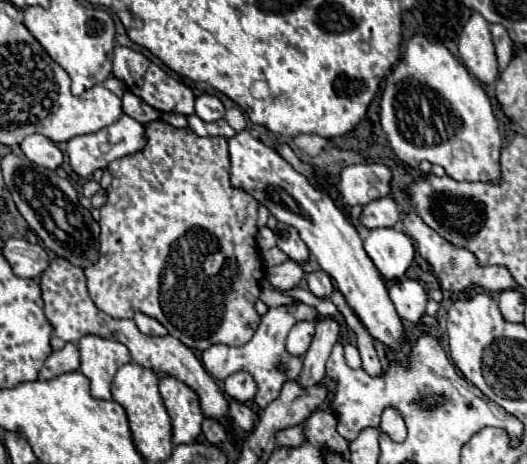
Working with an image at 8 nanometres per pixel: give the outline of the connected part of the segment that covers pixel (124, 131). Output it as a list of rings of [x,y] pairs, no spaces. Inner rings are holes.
[[[123,114],[117,122],[113,122],[113,124],[107,126],[107,128],[101,128],[99,132],[71,138],[71,140],[67,142],[67,154],[69,154],[71,168],[73,168],[79,176],[89,178],[97,168],[107,168],[109,162],[113,162],[113,160],[117,160],[117,158],[121,158],[121,156],[139,152],[139,150],[143,150],[143,146],[145,146],[143,124],[139,124],[137,120],[133,120],[133,118],[129,118],[129,116]]]

